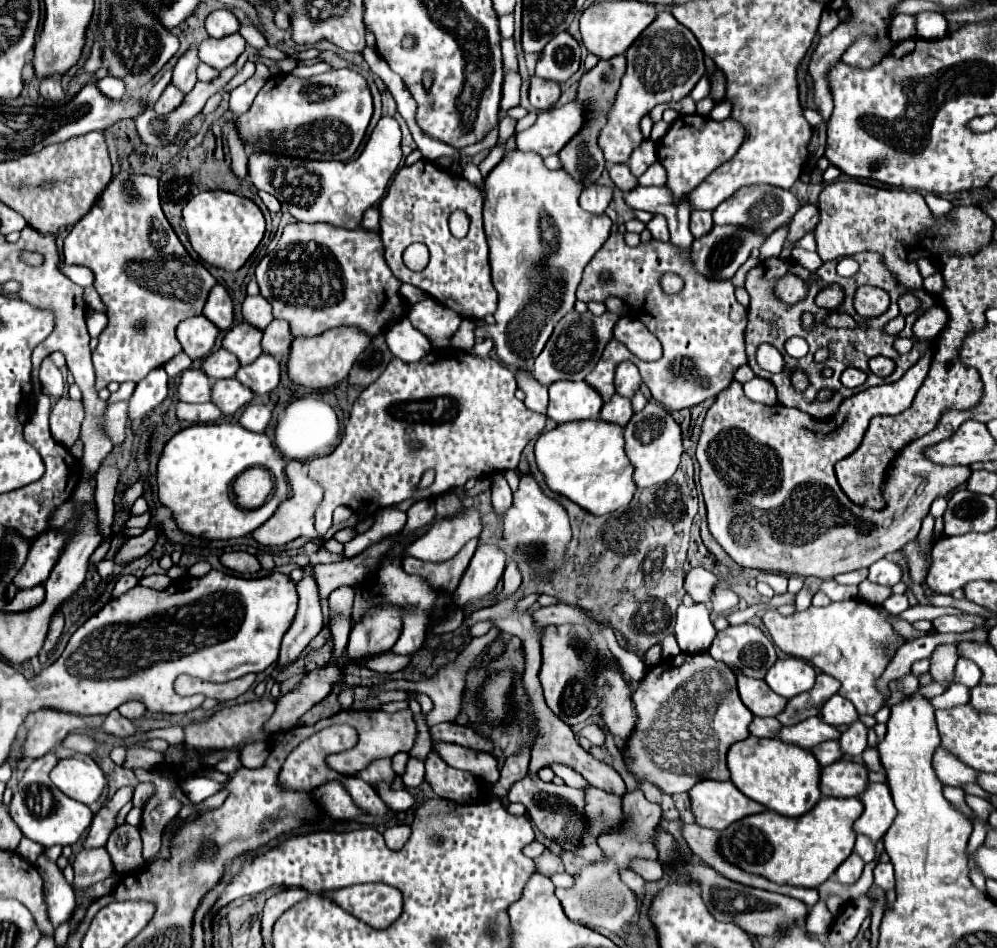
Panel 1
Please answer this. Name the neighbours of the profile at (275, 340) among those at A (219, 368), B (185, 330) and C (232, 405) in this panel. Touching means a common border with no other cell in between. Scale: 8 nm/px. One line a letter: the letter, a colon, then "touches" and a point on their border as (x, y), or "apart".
A: apart
B: apart
C: apart

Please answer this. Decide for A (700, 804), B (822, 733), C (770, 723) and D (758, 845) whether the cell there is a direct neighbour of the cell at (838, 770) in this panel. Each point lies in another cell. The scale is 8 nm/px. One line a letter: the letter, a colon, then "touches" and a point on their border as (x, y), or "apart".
A: apart
B: apart
C: apart
D: touches (840, 797)

